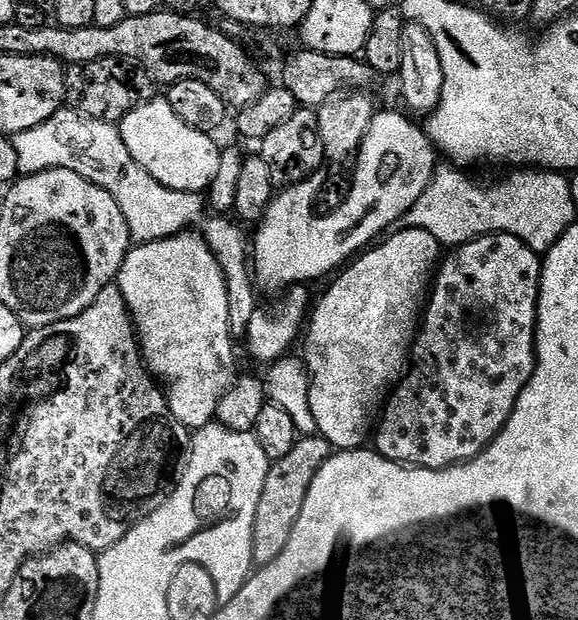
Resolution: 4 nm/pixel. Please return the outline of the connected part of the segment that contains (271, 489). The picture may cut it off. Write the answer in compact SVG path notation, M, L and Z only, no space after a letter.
M316 433L299 437L285 457L272 462L265 477L261 501L257 501L257 517L253 521L253 557L256 568L269 565L277 561L277 557L281 557L281 549L289 545L293 525L297 525L297 517L301 517L309 485L313 485L313 477L317 477L321 465L325 465L325 461L329 461L332 454L331 442Z

